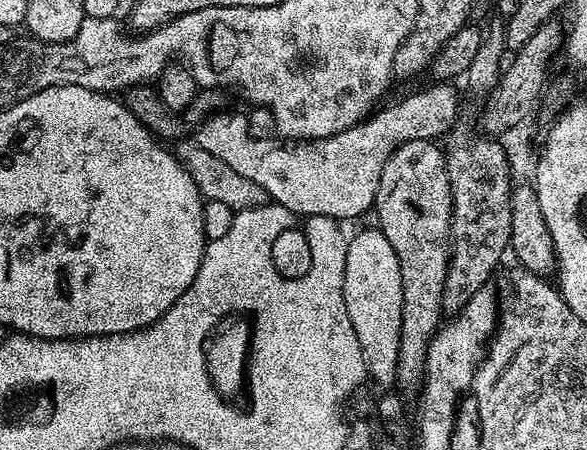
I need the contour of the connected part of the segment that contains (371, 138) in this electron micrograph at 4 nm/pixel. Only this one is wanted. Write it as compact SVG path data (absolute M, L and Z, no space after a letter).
M436 82L431 86L433 88L424 88L421 92L406 97L401 104L386 105L385 103L379 111L360 124L342 130L325 140L309 140L293 144L280 138L255 140L248 133L247 115L243 111L241 113L228 112L229 110L221 110L215 115L210 115L196 129L194 139L202 146L202 150L214 154L214 158L222 158L222 162L226 162L226 166L231 166L237 174L250 178L250 182L258 182L258 186L266 190L269 201L285 207L293 217L329 216L338 222L345 222L344 220L352 220L355 216L362 215L363 212L373 211L382 170L391 156L406 142L411 140L439 141L447 137L458 123L460 100L456 97L455 90L451 88L453 85L448 82Z

